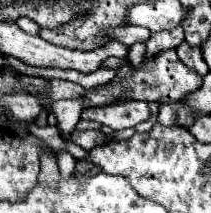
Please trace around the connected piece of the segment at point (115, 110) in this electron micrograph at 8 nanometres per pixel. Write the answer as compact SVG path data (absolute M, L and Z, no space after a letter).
M117 101L105 107L89 107L83 111L81 117L99 121L115 131L121 131L149 119L149 103L147 101L125 101L125 103Z

